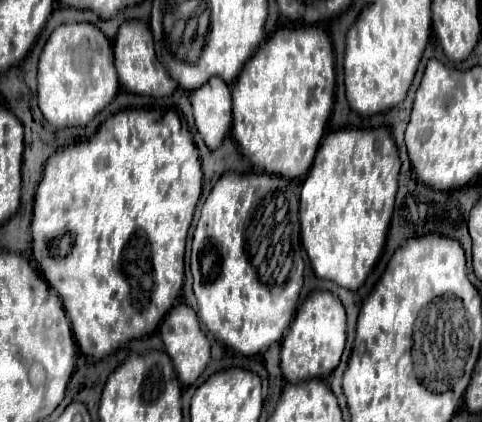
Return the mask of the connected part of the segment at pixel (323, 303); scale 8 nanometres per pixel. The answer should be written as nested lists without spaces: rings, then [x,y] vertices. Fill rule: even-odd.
[[[313,292],[305,298],[305,302],[299,306],[299,312],[295,312],[295,320],[291,320],[291,328],[287,328],[287,336],[281,344],[281,370],[283,376],[289,382],[301,382],[309,378],[327,378],[333,368],[339,364],[343,348],[347,340],[347,316],[341,300],[331,292]]]

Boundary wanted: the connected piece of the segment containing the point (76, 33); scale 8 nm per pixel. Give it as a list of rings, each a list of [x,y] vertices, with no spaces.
[[[89,22],[57,26],[41,52],[37,72],[39,108],[45,118],[49,118],[49,124],[55,128],[89,124],[93,116],[113,100],[117,90],[119,80],[113,62],[113,46],[105,34]]]

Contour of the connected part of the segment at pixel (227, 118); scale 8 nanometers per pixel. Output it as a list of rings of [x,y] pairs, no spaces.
[[[209,80],[203,88],[191,92],[195,126],[207,148],[217,148],[231,128],[231,90],[223,80]]]

